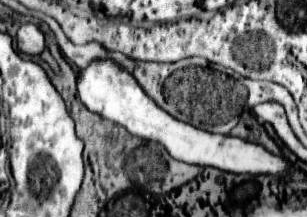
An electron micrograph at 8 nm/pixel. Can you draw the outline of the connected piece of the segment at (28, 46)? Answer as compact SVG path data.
M22 24L18 28L16 44L18 44L20 52L36 56L44 50L44 34L40 32L40 28L36 24Z

